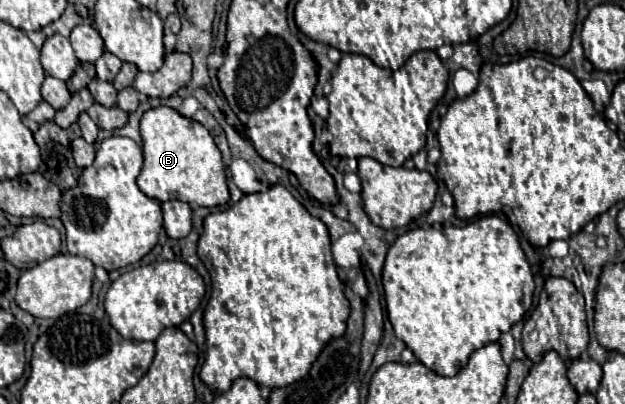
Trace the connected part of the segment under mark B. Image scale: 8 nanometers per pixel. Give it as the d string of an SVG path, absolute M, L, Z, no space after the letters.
M156 107L144 113L140 133L144 139L144 167L138 175L142 193L160 203L176 199L200 207L222 207L230 201L224 161L206 127L172 107Z

